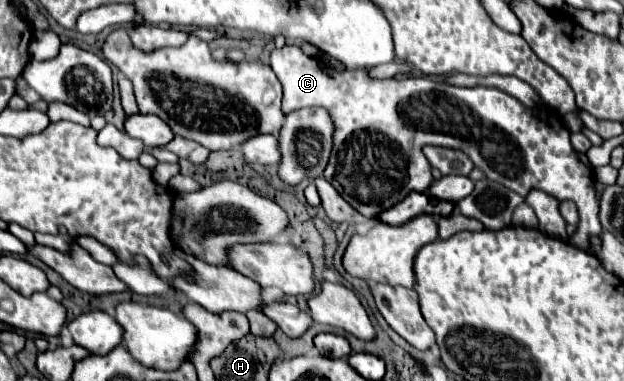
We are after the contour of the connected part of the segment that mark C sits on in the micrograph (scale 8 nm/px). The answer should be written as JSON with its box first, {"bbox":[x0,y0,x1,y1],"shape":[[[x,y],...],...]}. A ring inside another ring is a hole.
{"bbox":[271,45,599,249],"shape":[[[285,45],[281,49],[273,49],[271,53],[271,69],[283,85],[283,115],[303,107],[325,107],[333,121],[333,149],[323,177],[337,189],[337,193],[353,205],[359,213],[369,219],[375,219],[381,211],[393,207],[403,201],[407,193],[419,191],[425,193],[433,181],[429,161],[423,155],[425,145],[441,145],[465,151],[475,167],[481,167],[487,179],[497,181],[511,191],[525,197],[531,189],[541,189],[557,199],[575,201],[581,213],[581,221],[577,233],[569,239],[569,243],[589,249],[589,235],[599,235],[599,203],[593,187],[593,169],[591,163],[581,157],[573,149],[570,131],[564,124],[559,124],[557,113],[543,106],[543,119],[535,115],[533,109],[521,105],[517,99],[505,95],[499,89],[491,87],[455,87],[447,83],[437,83],[427,77],[423,79],[369,79],[363,69],[355,71],[335,71],[325,65],[325,61],[317,59],[319,49],[313,45]]]}

